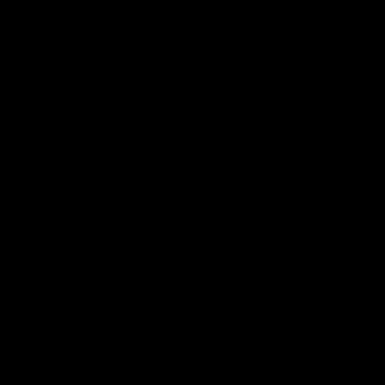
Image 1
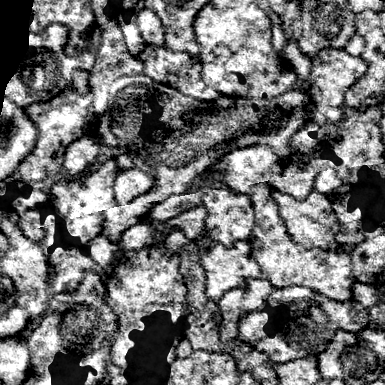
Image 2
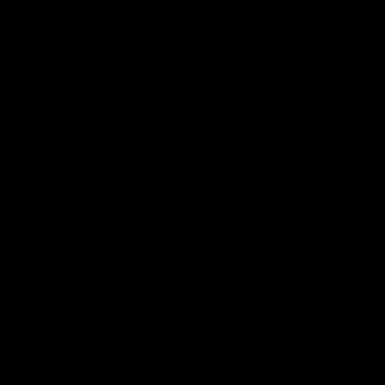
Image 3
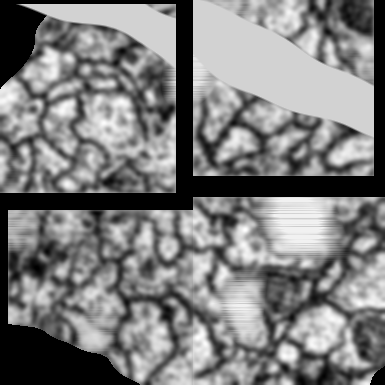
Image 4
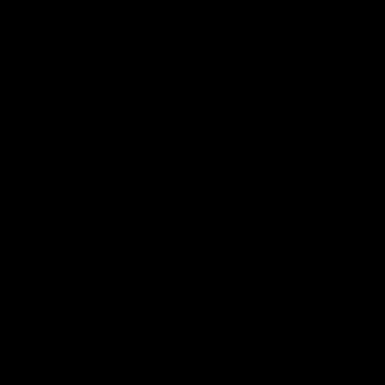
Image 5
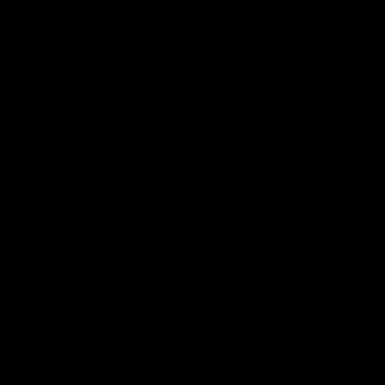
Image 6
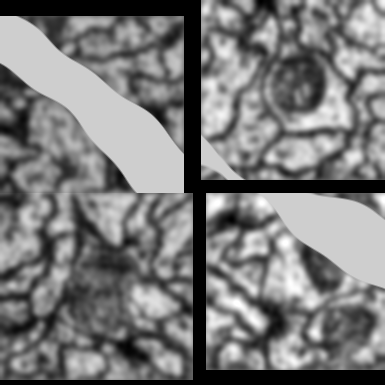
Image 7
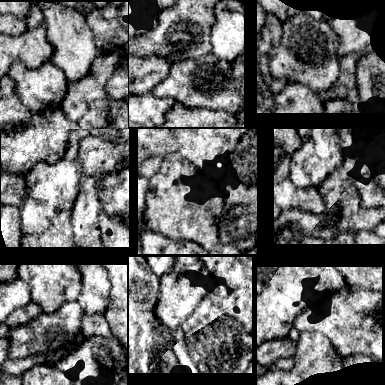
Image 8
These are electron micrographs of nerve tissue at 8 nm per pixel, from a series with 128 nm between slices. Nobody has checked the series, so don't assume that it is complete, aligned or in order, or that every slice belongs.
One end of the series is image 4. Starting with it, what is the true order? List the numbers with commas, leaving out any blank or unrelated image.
4, 7, 2, 8

